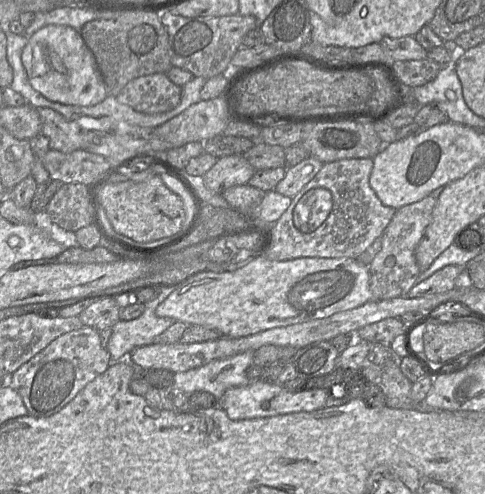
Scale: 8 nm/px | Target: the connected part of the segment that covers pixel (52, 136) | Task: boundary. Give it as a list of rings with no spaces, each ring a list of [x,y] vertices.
[[[41,107],[37,111],[41,120],[41,133],[48,137],[50,149],[68,153],[77,149],[87,150],[95,144],[97,132],[67,120],[51,108]]]

